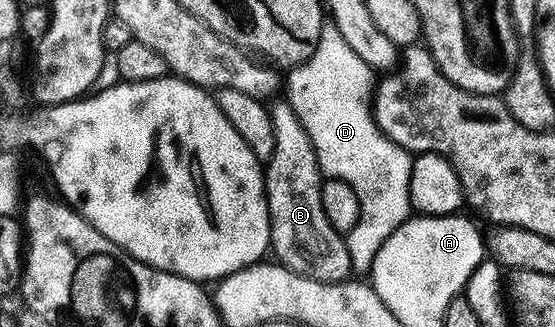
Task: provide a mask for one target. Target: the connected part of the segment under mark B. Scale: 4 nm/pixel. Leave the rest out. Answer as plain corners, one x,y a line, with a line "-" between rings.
293,103
273,105
270,117
276,130
276,150
265,165
264,175
273,255
278,255
277,263
309,280
325,284
349,281
354,272
352,258
343,233
336,231
328,222
328,214
324,214
324,175
312,138
297,117

